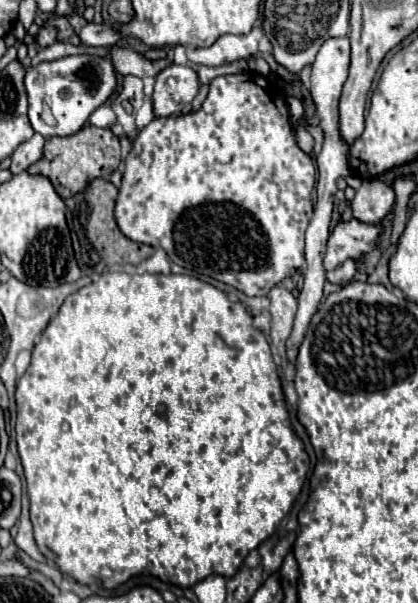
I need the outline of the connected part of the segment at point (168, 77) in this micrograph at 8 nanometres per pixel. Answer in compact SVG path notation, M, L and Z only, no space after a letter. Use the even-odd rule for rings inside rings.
M169 64L155 76L153 112L155 116L173 116L187 108L199 92L197 72L189 66Z

